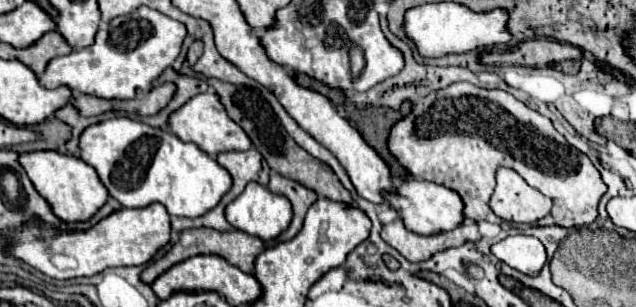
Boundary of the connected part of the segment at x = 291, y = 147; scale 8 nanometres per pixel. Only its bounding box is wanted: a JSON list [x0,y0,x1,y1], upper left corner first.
[207,78,351,204]

